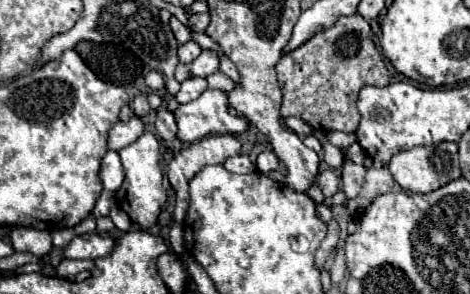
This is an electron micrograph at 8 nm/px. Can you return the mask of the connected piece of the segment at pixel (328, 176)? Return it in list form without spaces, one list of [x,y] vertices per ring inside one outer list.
[[[331,169],[323,171],[323,173],[319,175],[319,189],[323,191],[325,197],[335,195],[335,193],[339,191],[339,177],[337,177]]]

